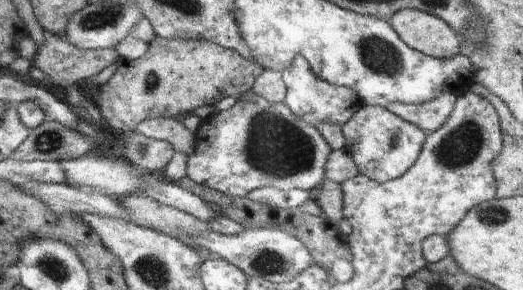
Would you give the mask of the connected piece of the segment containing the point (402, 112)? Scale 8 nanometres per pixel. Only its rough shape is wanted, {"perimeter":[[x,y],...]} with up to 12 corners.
{"perimeter":[[457,92],[424,104],[390,102],[387,109],[422,132],[438,130],[452,114]]}

